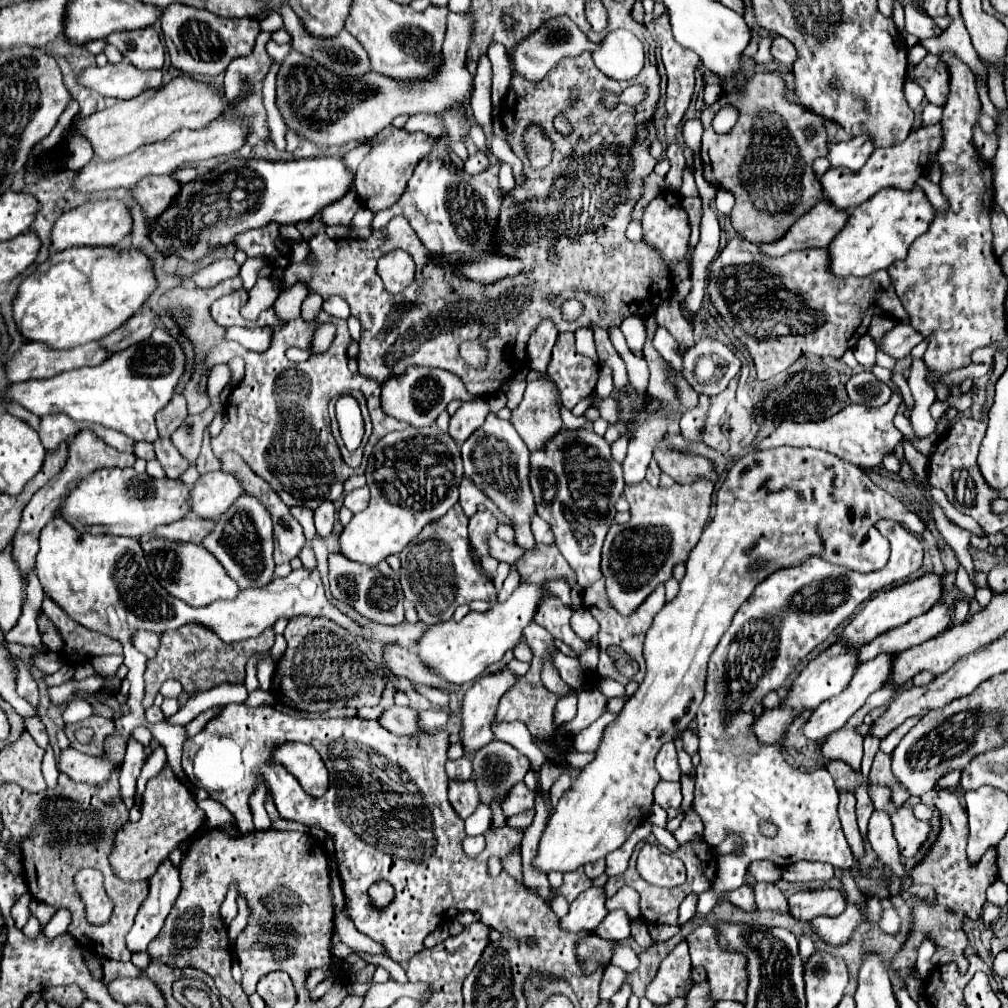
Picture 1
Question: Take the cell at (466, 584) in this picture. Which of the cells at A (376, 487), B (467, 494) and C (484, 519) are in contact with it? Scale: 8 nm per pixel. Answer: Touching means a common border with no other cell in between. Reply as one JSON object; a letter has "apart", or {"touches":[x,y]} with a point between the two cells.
{"A":{"touches":[425,525]},"B":{"touches":[463,510]},"C":{"touches":[467,531]}}

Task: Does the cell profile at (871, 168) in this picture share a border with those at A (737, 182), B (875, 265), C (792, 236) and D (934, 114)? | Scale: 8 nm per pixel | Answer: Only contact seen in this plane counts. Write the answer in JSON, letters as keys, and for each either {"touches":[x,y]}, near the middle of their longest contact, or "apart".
{"A":{"touches":[819,188]},"B":{"touches":[877,193]},"C":{"touches":[833,205]},"D":{"touches":[930,124]}}

